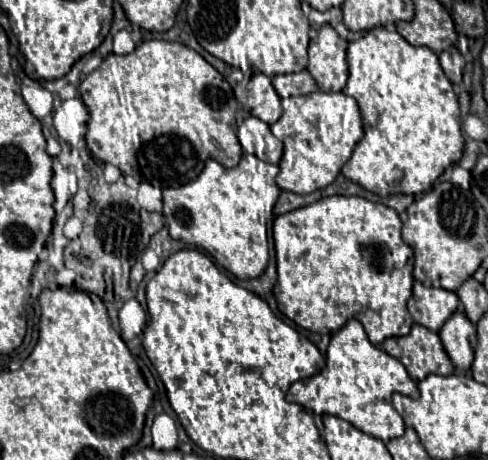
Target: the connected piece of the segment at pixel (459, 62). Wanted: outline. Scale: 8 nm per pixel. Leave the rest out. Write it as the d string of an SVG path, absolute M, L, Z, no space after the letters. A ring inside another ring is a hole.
M456 45L448 47L444 53L440 53L440 65L446 73L446 77L452 83L460 83L462 81L462 69L464 69L464 57L462 53L456 49Z

